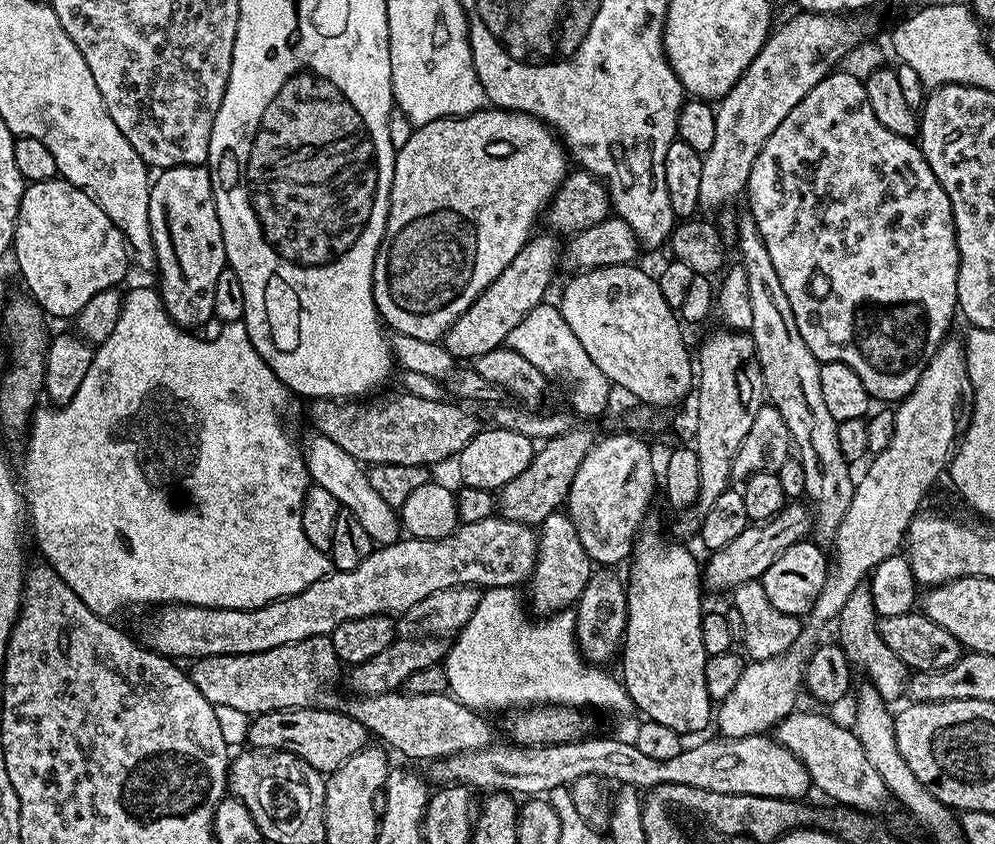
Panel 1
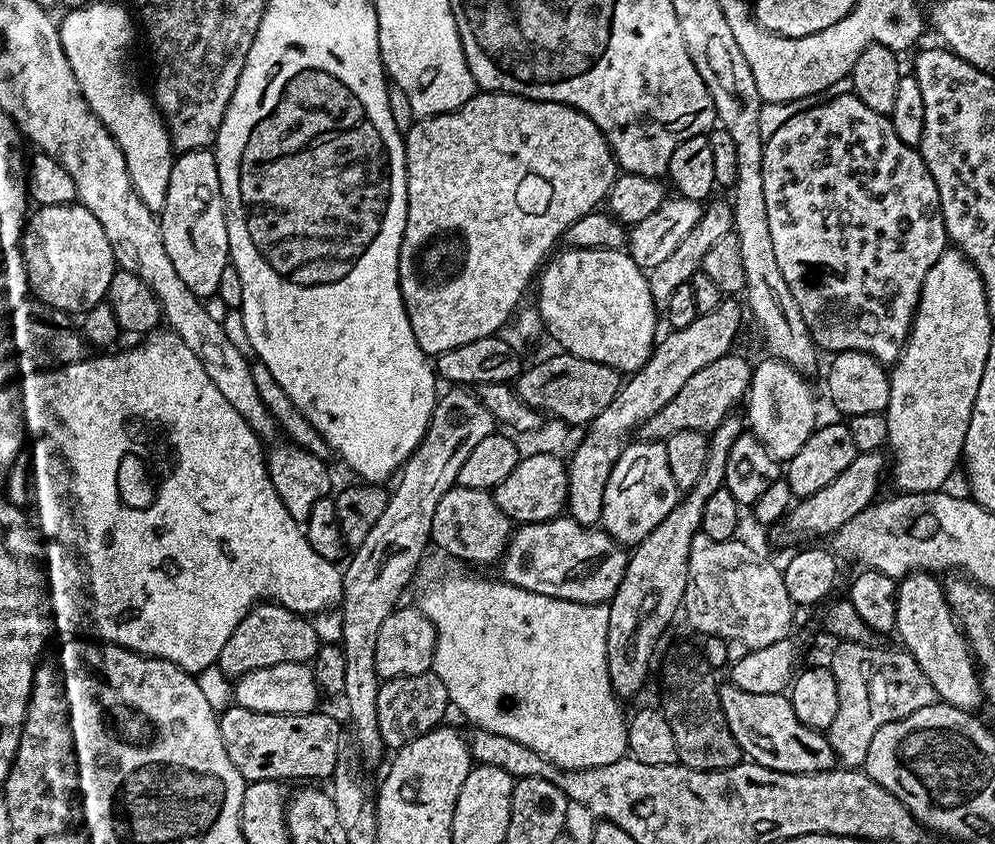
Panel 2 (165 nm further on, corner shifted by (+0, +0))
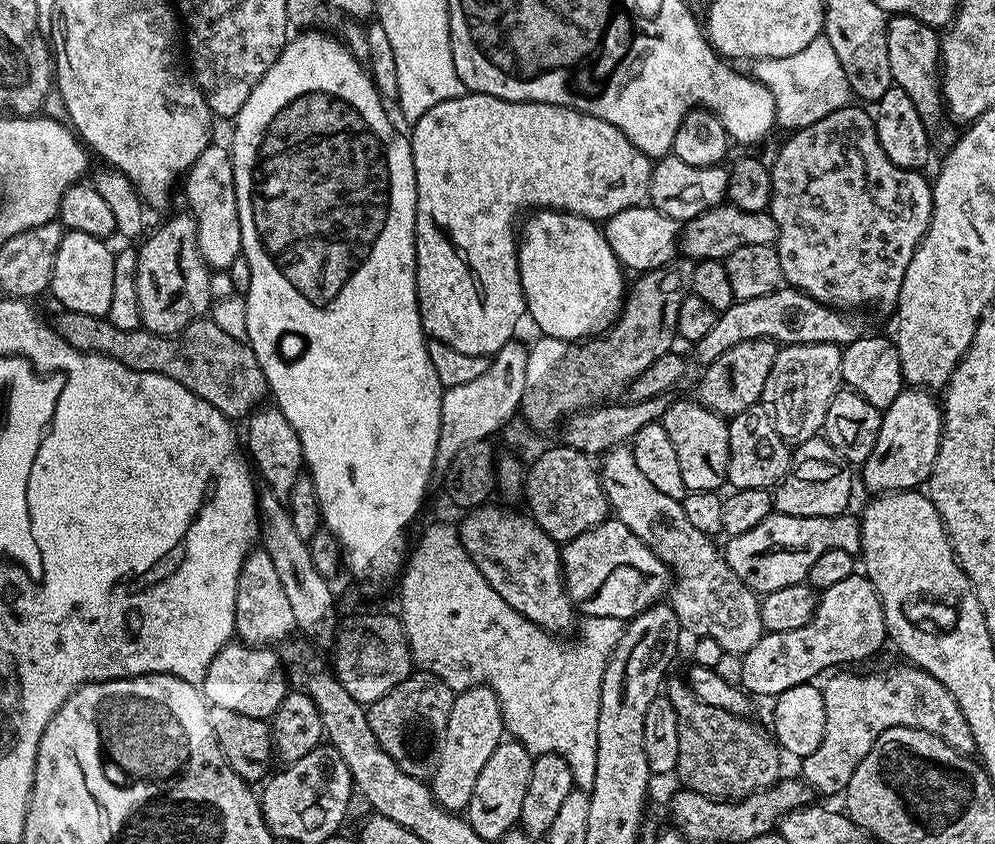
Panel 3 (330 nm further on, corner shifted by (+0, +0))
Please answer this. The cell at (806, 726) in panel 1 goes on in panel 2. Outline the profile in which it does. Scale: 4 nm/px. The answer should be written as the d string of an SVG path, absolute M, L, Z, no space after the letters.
M724 682L720 684L720 701L726 726L730 726L730 734L734 734L741 753L751 763L779 772L806 773L826 772L837 763L827 735L798 722L791 699L784 692L750 694L737 684Z

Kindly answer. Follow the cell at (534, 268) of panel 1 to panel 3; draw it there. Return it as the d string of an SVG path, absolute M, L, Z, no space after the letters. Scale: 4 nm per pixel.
M647 203L618 210L618 214L603 221L602 231L610 250L614 250L621 265L629 273L639 274L658 270L677 259L681 225L674 218L662 214L662 210L651 207Z

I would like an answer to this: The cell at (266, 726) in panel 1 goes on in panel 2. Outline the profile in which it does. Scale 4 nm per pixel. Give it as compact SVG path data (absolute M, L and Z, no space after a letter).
M231 706L219 713L218 731L222 734L222 746L226 746L226 754L230 754L233 769L239 772L245 781L254 780L300 780L304 782L327 781L338 762L338 754L342 747L340 741L340 724L323 710L299 712L298 714L270 714L255 712L239 706Z

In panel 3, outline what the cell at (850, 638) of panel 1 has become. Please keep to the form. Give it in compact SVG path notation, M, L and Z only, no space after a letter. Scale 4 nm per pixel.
M900 662L897 668L880 668L877 672L852 672L856 670L840 670L835 674L829 675L828 681L823 681L822 691L826 702L826 734L822 734L822 743L814 754L803 757L804 773L802 779L809 789L825 792L832 796L843 793L848 787L850 778L854 770L858 770L858 762L866 758L870 746L882 734L891 728L917 728L926 730L930 734L938 734L949 744L954 746L954 750L965 754L975 753L976 743L974 734L970 734L970 726L950 690L942 686L930 674L926 674L922 669L915 667L907 662Z

